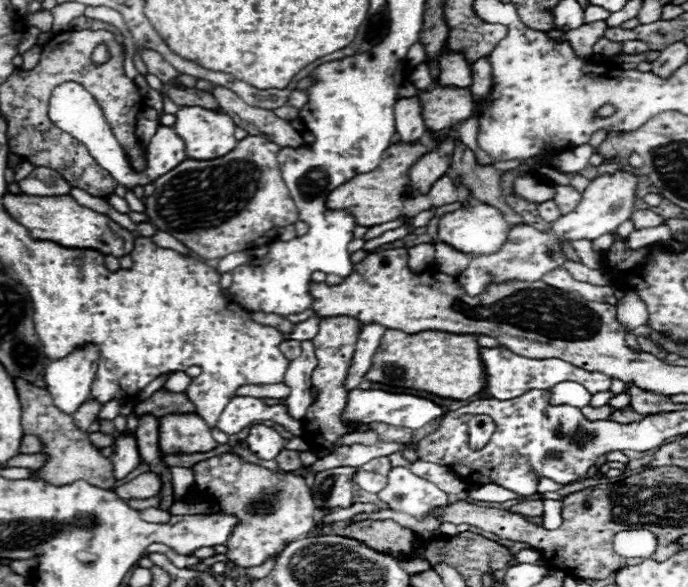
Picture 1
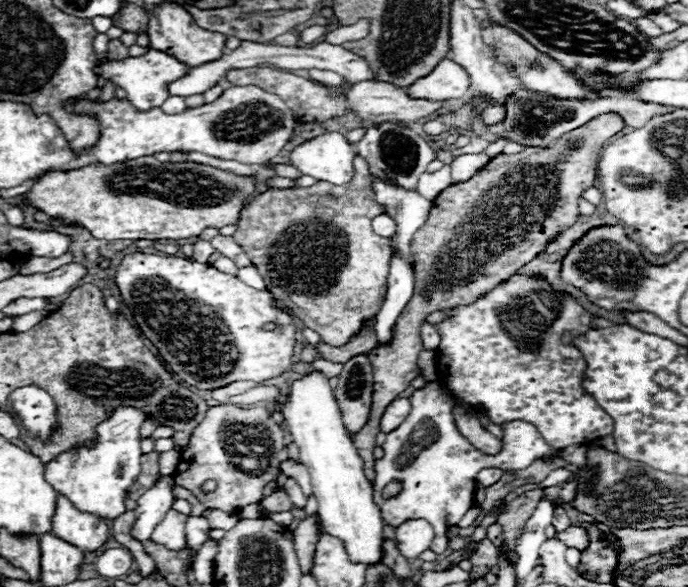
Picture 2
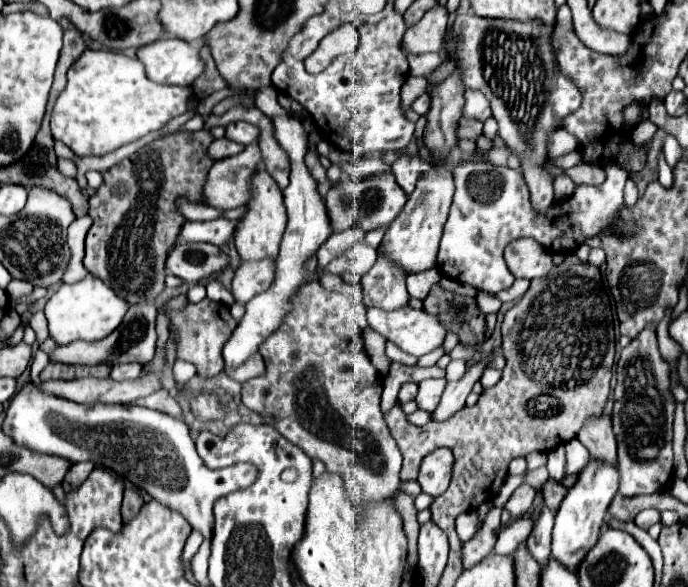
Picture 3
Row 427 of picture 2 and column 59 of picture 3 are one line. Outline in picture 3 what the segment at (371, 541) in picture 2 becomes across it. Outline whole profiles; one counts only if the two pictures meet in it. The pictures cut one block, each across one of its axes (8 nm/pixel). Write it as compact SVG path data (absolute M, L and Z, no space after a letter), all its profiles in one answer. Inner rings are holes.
M86 274L86 278L76 284L62 284L44 306L48 330L56 344L70 344L78 338L102 340L120 326L126 310L128 302L124 302L116 292L112 292L112 288L108 288L108 284L104 284L100 278L90 274Z

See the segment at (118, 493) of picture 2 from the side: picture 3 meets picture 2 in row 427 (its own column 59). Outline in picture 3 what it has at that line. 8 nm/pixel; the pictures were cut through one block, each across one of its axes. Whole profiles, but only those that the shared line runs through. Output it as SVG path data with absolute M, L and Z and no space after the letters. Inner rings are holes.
M86 50L68 70L66 90L60 94L60 100L56 100L50 122L52 136L64 142L78 156L104 156L124 144L140 140L150 132L162 130L172 118L182 116L188 110L190 98L192 90L188 86L168 88L168 84L156 84L148 80L144 64L138 58L130 58L122 52L112 50Z

